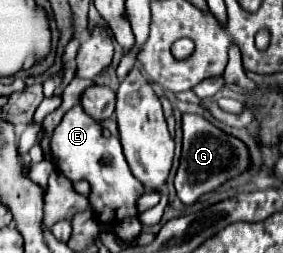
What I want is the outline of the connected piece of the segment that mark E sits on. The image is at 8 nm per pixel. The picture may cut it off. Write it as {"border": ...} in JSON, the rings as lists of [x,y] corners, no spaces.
{"border":[[[80,104],[70,108],[62,122],[54,128],[50,138],[50,152],[54,166],[72,182],[88,180],[92,186],[90,202],[96,210],[96,218],[104,224],[118,224],[128,216],[138,216],[136,212],[136,200],[146,192],[140,180],[136,180],[128,168],[128,162],[124,160],[120,140],[110,136],[106,138],[102,134],[100,122],[92,120]]]}

